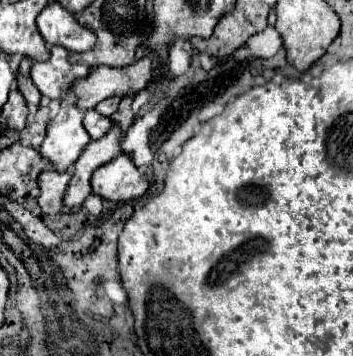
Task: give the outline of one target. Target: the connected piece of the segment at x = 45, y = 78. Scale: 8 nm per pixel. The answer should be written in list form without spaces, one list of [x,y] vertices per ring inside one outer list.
[[[51,47],[51,57],[45,63],[35,63],[31,67],[31,79],[41,91],[41,95],[49,99],[61,99],[71,83],[77,77],[85,77],[89,73],[87,65],[81,63],[69,63],[67,49],[63,47]]]

